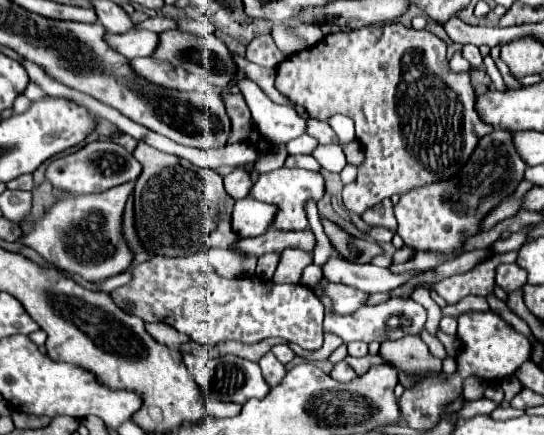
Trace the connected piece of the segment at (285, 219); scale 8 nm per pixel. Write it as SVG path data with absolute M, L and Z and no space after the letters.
M275 169L271 173L263 173L259 175L257 183L251 187L251 197L263 203L271 203L277 207L275 213L275 221L271 223L273 229L279 231L301 231L307 229L307 215L305 215L305 201L317 197L317 191L323 191L323 177L321 173L313 173L313 171L305 171L305 169Z

